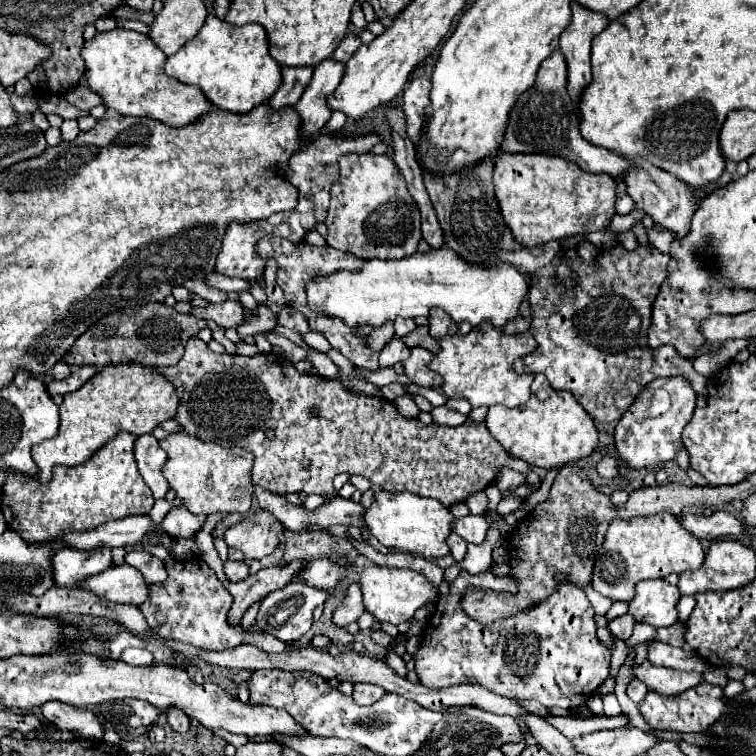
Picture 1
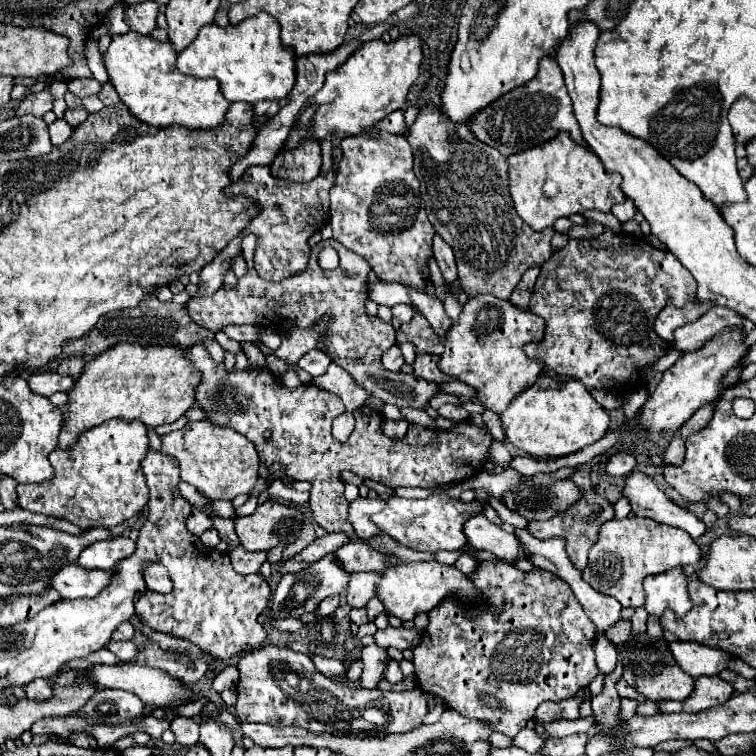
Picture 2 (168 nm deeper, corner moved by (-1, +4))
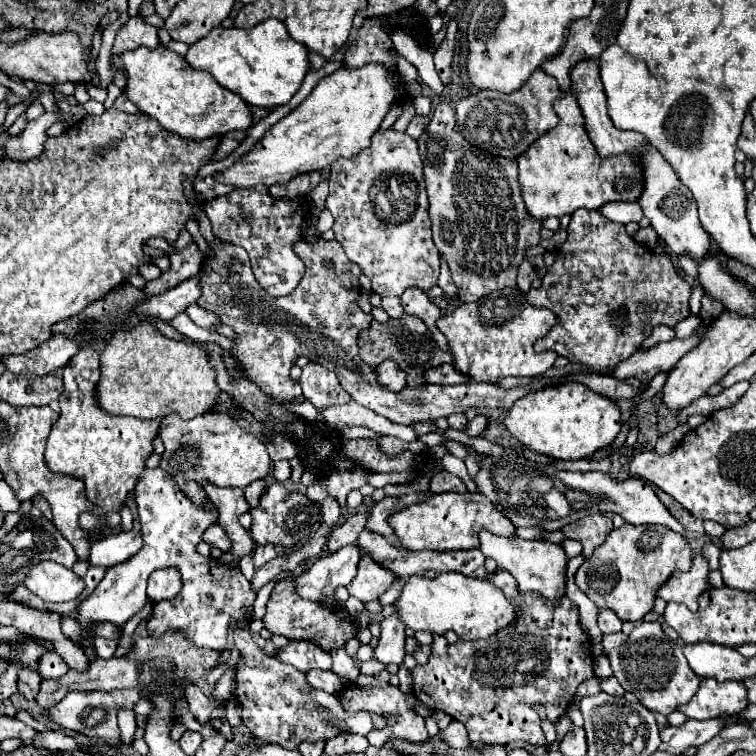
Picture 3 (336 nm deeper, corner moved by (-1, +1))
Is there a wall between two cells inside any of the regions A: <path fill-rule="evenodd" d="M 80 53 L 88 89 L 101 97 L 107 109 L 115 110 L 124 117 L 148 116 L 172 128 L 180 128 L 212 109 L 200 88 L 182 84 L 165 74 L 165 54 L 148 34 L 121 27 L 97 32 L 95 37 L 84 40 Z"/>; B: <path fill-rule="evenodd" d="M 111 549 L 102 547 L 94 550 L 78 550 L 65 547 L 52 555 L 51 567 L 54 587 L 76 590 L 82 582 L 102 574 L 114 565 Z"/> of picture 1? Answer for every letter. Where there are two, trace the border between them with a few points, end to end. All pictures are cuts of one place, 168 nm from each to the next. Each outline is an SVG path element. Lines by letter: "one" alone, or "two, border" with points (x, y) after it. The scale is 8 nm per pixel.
A: one
B: one

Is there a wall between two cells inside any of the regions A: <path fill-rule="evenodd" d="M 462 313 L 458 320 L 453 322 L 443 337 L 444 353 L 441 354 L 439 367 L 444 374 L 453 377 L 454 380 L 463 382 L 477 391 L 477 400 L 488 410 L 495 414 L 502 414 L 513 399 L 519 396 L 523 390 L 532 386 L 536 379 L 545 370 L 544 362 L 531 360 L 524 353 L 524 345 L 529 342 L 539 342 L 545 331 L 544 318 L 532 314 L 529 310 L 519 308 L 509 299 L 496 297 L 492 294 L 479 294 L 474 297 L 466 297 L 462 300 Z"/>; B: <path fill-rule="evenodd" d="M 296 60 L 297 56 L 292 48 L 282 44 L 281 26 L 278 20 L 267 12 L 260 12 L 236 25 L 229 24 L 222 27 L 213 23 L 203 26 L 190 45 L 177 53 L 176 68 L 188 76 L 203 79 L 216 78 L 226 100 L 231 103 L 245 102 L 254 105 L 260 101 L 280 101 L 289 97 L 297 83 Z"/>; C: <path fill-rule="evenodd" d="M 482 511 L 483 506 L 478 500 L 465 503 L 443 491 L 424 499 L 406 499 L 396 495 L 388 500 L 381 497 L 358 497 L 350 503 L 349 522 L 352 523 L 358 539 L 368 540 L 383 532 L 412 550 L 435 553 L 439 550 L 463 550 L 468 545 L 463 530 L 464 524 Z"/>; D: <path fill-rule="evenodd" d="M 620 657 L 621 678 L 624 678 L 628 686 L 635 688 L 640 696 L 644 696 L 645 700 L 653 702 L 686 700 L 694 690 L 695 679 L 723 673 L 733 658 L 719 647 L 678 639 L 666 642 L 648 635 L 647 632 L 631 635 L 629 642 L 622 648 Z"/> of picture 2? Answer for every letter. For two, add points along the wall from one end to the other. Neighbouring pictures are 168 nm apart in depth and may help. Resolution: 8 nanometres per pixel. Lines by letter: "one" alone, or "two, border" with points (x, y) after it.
A: one
B: one
C: two, border (387, 500), (382, 509), (370, 518), (381, 531)
D: two, border (669, 642), (668, 647), (675, 661), (695, 678)

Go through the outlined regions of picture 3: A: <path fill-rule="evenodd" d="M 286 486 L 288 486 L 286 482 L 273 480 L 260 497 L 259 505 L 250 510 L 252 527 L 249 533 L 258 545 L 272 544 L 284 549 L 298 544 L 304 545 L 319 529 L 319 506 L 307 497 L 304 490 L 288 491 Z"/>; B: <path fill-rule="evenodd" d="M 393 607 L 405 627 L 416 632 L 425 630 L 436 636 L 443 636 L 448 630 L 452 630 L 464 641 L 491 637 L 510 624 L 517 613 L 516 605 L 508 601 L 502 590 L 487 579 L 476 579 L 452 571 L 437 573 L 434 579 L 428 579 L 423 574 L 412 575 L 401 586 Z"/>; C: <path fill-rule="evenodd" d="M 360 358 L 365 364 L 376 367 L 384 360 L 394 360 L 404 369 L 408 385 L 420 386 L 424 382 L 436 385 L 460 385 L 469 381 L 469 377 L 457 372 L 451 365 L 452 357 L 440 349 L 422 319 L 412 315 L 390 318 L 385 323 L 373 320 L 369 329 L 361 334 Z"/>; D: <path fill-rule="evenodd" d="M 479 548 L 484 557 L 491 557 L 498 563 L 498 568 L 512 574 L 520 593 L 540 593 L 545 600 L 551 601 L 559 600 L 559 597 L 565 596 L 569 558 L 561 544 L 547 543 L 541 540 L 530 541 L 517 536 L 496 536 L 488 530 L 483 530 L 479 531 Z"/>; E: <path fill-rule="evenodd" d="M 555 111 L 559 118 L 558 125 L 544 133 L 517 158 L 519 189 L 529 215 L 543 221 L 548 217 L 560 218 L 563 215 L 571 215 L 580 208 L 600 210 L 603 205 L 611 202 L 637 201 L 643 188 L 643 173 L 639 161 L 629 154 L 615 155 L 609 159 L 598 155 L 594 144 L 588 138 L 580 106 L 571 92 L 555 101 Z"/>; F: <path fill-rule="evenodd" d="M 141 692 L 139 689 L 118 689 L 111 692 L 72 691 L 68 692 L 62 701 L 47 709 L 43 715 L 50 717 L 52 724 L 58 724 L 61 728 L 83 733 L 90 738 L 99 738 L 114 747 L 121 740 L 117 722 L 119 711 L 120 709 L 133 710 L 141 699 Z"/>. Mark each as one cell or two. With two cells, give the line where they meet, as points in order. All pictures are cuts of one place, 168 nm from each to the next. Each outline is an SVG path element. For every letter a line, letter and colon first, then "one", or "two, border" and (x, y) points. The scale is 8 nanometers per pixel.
A: one
B: one
C: two, border (450, 364), (444, 363), (428, 368), (422, 376), (425, 381)
D: one
E: one
F: one

